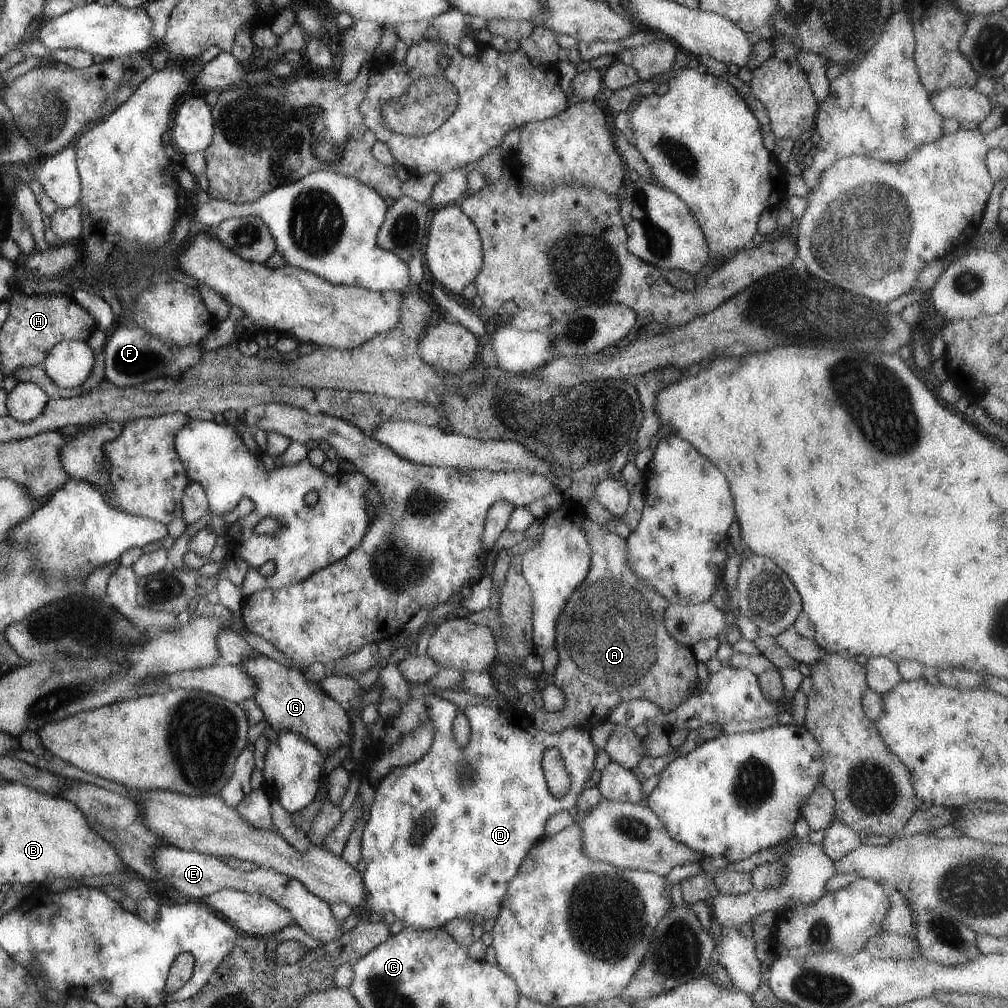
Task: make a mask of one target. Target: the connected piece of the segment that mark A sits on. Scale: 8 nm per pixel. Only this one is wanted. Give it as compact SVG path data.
M588 516L582 526L592 553L590 570L570 596L558 617L555 630L555 649L559 652L559 661L553 674L554 685L564 693L565 705L560 714L534 714L534 728L549 733L559 733L569 728L590 732L608 721L610 711L617 704L632 699L652 701L667 713L688 698L688 688L695 686L695 691L698 688L698 661L693 650L668 634L663 618L669 602L631 571L627 563L626 539L605 530L604 524Z

